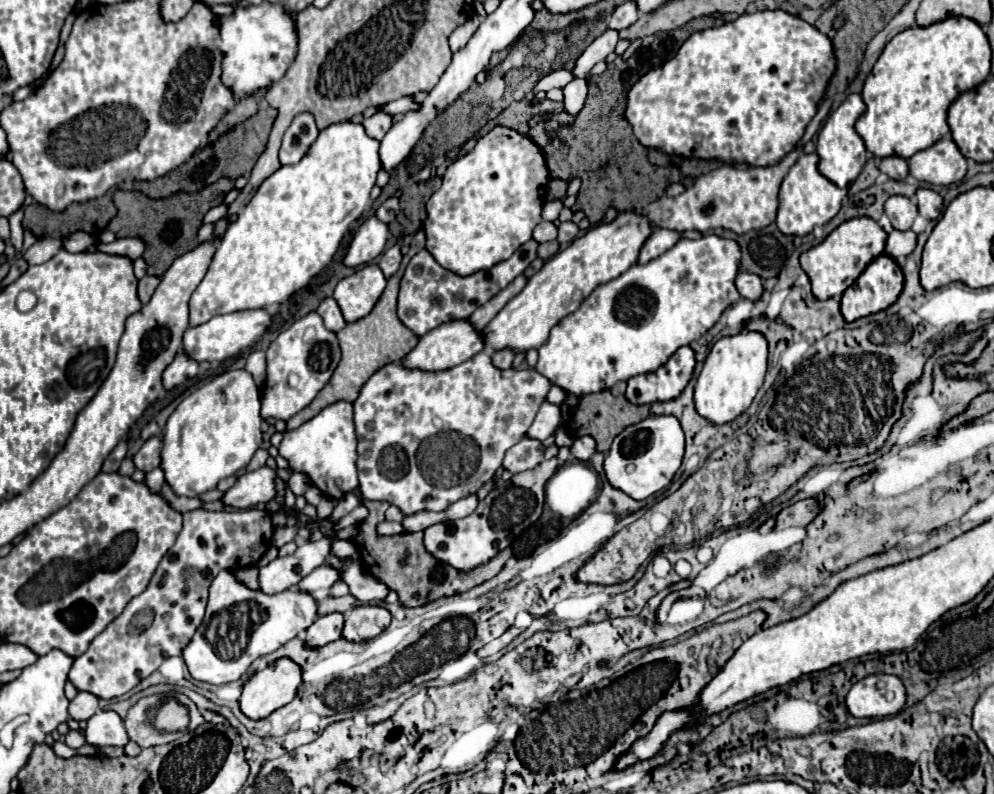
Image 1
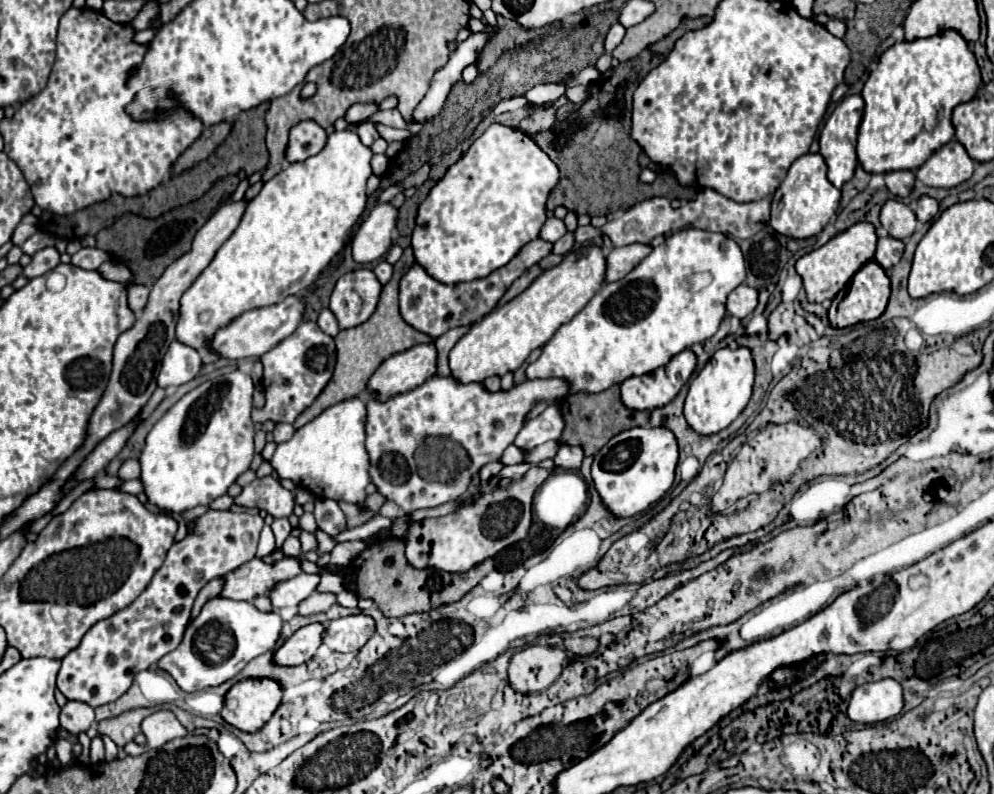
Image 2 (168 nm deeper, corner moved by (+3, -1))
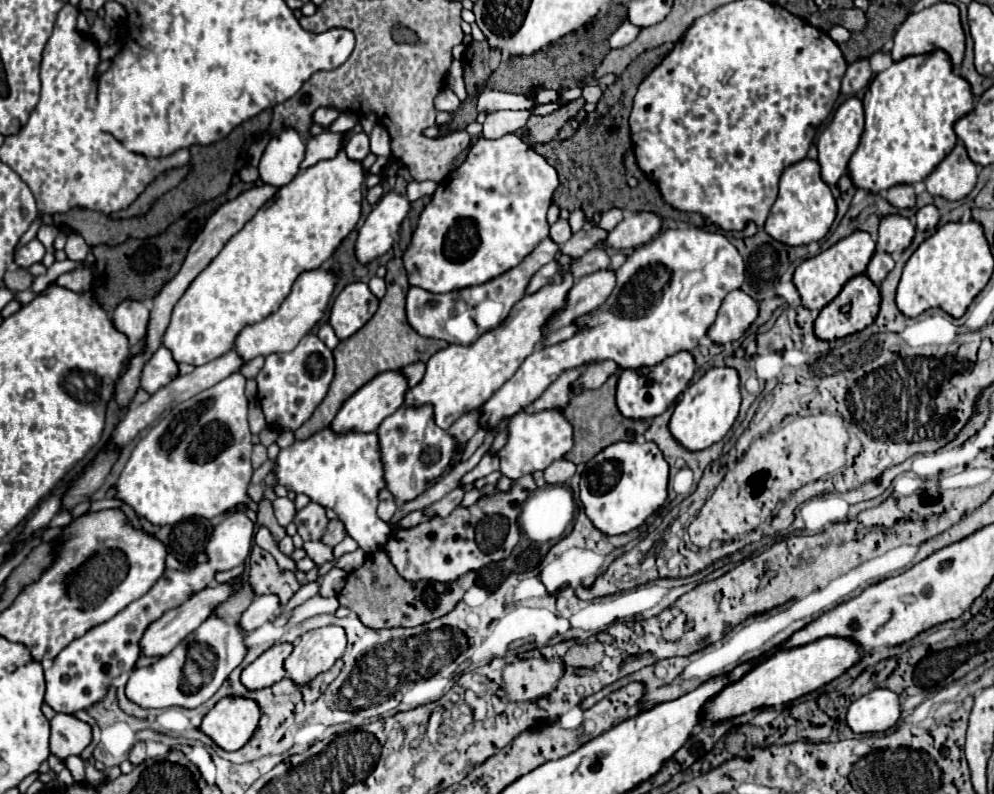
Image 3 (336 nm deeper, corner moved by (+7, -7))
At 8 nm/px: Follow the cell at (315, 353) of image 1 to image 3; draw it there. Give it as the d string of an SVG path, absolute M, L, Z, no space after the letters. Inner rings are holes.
M307 333L299 341L299 345L289 353L267 355L265 365L257 375L257 387L259 403L269 427L295 431L299 425L303 425L311 417L315 407L323 401L331 379L333 379L333 353L313 333Z

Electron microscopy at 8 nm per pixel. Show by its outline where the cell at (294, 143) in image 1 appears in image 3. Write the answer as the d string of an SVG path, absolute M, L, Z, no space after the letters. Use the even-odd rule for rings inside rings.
M321 133L315 137L309 137L305 141L305 159L301 161L301 169L307 169L311 165L315 165L317 161L323 159L331 159L335 157L335 153L341 149L341 133Z

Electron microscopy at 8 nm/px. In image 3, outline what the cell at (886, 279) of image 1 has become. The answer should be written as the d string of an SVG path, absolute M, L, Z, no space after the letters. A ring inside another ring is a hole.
M855 275L845 283L841 293L819 313L815 321L815 335L819 339L839 339L857 333L875 321L879 313L879 303L881 303L881 293L877 285L867 275Z

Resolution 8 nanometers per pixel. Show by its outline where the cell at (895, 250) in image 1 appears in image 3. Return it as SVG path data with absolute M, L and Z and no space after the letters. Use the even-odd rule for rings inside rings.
M877 251L871 261L869 261L869 267L867 267L867 277L875 283L875 285L881 285L881 281L885 279L885 275L893 269L893 257L885 251Z

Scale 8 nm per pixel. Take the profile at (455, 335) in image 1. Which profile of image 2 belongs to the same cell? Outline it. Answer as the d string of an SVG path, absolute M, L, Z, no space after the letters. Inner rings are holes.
M415 345L383 361L367 381L367 391L377 395L377 401L387 401L393 395L407 393L435 375L437 351L435 345Z

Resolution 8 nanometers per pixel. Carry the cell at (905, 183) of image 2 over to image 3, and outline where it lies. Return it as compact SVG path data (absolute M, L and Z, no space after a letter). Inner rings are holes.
M893 185L893 187L887 189L885 197L897 209L905 209L905 207L915 205L915 191L913 191L911 185Z

